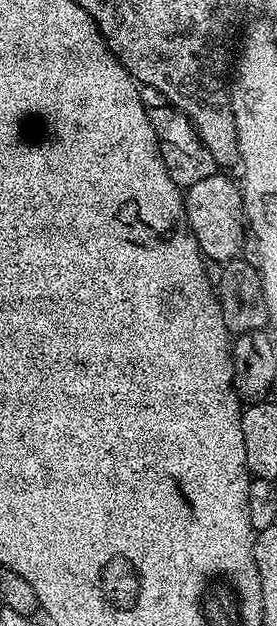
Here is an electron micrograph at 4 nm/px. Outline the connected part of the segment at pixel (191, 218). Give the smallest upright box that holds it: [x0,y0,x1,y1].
[184,174,247,262]

